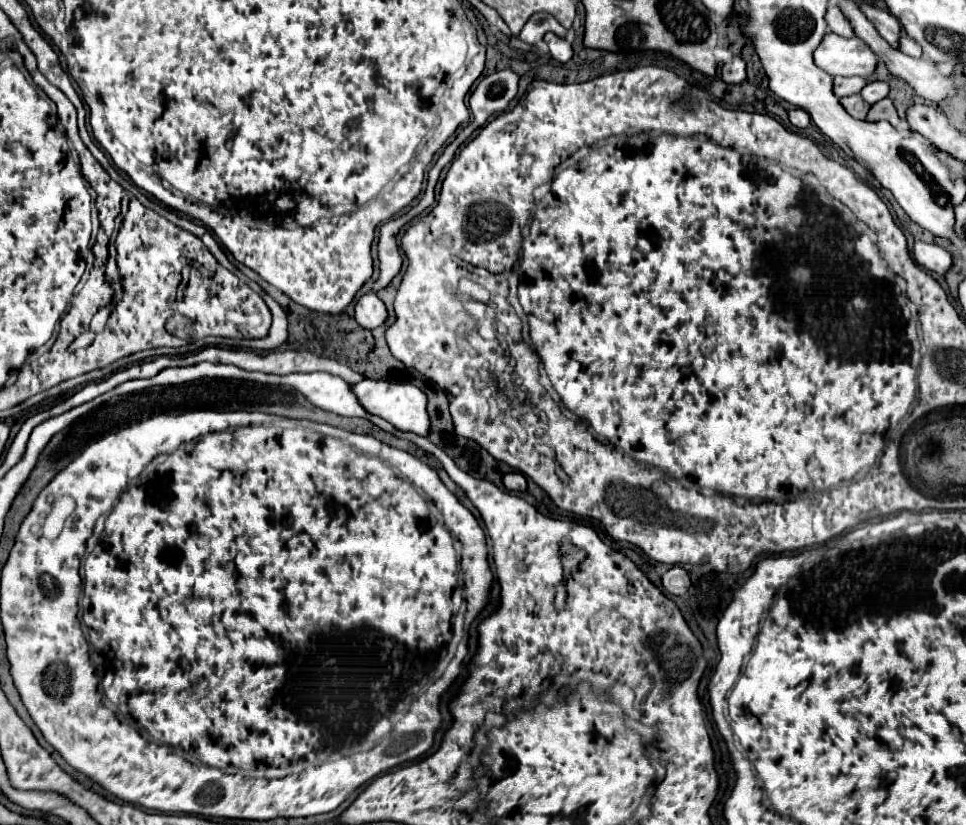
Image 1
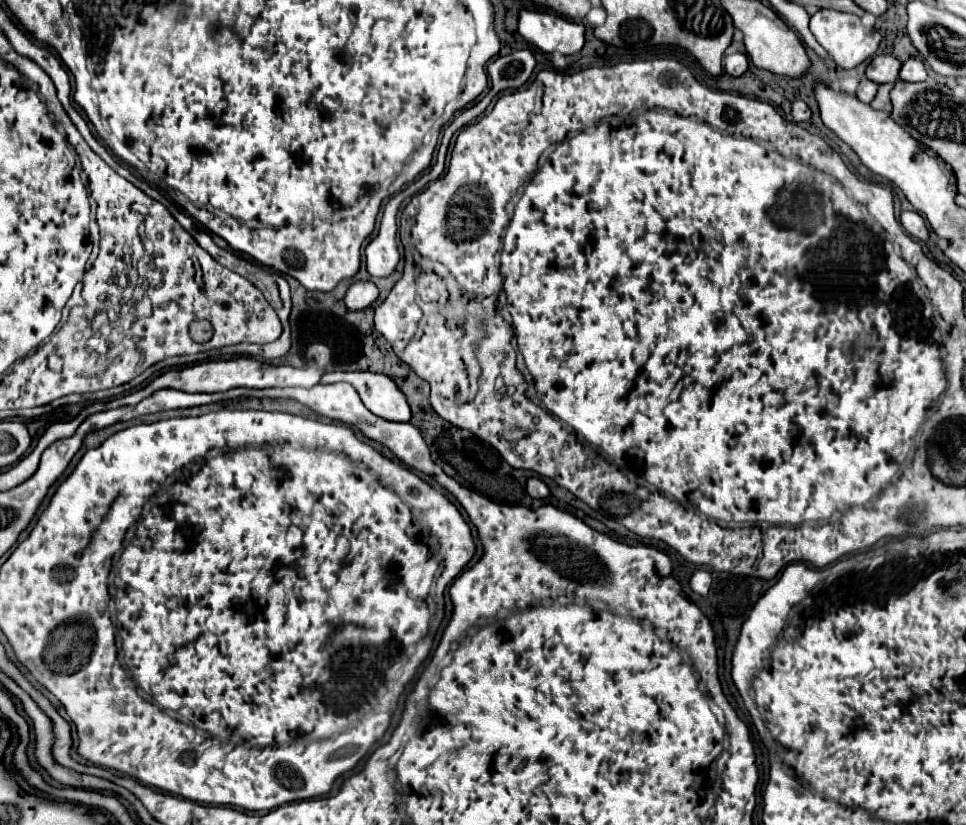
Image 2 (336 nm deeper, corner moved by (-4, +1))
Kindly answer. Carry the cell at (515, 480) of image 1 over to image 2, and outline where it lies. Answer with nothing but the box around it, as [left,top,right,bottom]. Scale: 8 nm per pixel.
[527,477,549,499]

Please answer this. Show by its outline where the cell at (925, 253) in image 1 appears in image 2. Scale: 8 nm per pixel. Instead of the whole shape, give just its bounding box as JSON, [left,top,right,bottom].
[899,211,929,241]

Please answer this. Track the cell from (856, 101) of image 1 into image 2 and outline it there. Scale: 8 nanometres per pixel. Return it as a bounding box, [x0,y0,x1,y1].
[857,77,877,103]

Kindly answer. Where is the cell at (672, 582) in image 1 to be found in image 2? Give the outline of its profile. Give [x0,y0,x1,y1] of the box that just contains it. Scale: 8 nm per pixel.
[689,571,711,595]

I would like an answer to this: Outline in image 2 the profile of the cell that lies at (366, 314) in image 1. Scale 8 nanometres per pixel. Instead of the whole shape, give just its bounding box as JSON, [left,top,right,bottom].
[345,281,379,311]

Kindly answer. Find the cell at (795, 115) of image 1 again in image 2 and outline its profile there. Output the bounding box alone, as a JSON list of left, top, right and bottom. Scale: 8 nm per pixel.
[791,101,811,121]

